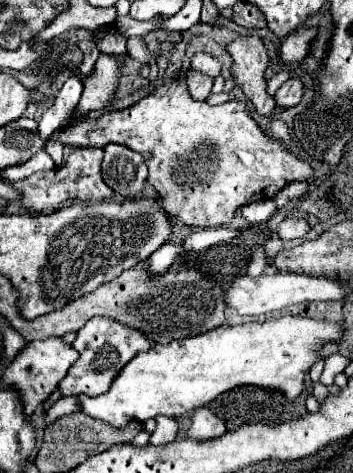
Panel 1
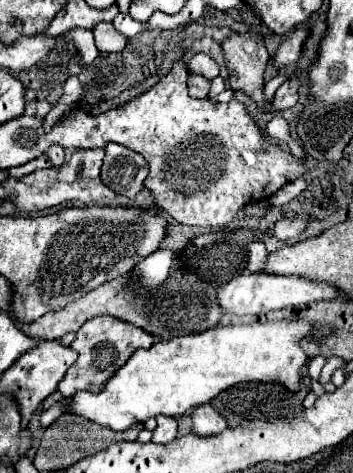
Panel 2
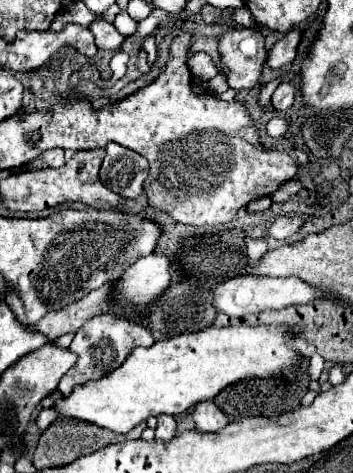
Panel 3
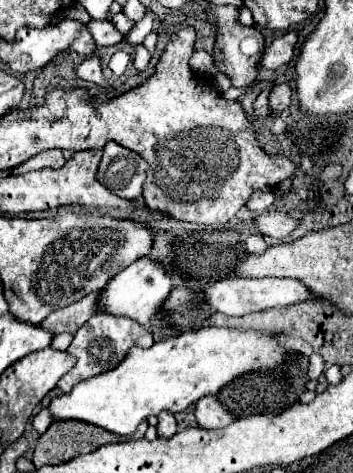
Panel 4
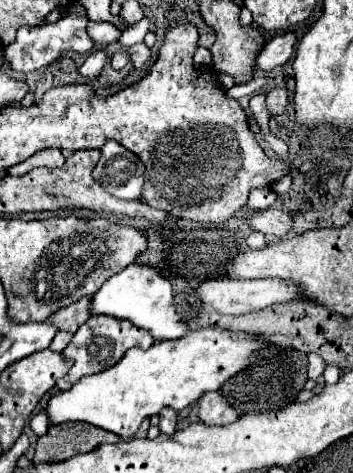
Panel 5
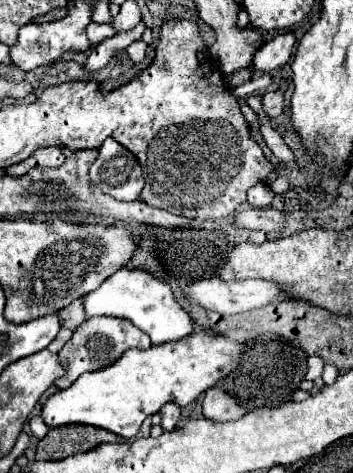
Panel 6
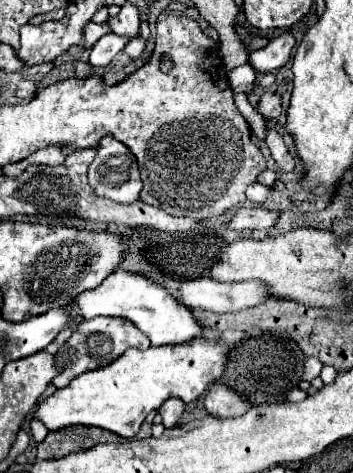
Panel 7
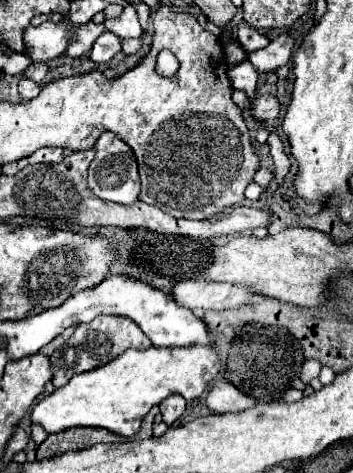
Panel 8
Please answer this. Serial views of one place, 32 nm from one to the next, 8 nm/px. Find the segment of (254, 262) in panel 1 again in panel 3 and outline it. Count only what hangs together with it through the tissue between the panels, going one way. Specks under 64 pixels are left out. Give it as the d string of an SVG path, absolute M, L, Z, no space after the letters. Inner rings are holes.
M246 238L247 256L250 260L257 262L268 251L268 247L263 238Z

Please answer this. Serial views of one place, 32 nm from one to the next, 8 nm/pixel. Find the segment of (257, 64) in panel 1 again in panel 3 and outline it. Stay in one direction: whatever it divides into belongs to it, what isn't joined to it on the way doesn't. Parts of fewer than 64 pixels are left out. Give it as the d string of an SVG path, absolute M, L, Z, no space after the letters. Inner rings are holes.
M228 26L218 40L218 54L230 88L252 90L260 84L266 48L264 36L258 30Z

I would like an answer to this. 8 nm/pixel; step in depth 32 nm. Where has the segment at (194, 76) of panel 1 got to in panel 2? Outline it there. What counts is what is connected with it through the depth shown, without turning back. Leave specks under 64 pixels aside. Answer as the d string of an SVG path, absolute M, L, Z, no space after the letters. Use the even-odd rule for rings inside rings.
M190 74L188 84L190 84L192 96L208 96L208 92L210 92L210 80L204 80L202 76Z

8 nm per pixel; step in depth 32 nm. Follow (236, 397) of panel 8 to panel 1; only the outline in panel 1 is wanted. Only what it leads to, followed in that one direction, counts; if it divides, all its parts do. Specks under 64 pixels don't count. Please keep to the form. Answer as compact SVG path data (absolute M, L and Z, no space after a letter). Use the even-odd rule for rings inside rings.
M202 406L202 408L194 410L192 426L186 432L186 436L194 438L194 440L208 440L208 438L212 440L216 436L222 436L224 432L226 432L224 422L208 406Z

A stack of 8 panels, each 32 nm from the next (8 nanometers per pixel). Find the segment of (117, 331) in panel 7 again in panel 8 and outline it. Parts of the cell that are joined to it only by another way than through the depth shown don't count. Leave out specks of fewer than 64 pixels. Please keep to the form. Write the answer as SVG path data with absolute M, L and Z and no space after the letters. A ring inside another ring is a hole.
M96 316L92 322L76 326L74 334L70 336L70 340L60 350L56 350L50 356L50 364L52 364L52 384L54 384L54 388L60 388L74 374L82 374L86 370L104 366L110 360L114 360L116 356L120 356L124 350L128 350L128 348L146 350L148 346L152 346L150 338L130 318L126 318L126 316Z

